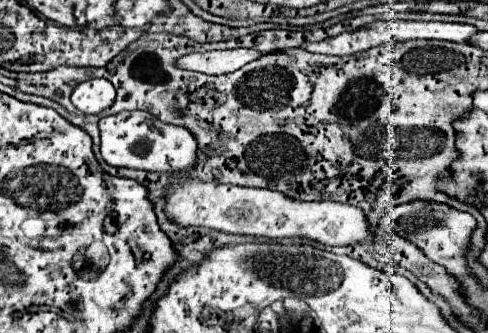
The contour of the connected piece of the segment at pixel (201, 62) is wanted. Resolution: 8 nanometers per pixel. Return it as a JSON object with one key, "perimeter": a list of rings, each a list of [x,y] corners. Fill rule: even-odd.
{"perimeter":[[[233,49],[233,51],[207,51],[207,53],[189,53],[175,61],[177,67],[187,71],[197,71],[205,75],[225,75],[241,69],[243,65],[259,59],[261,53],[255,49]]]}

